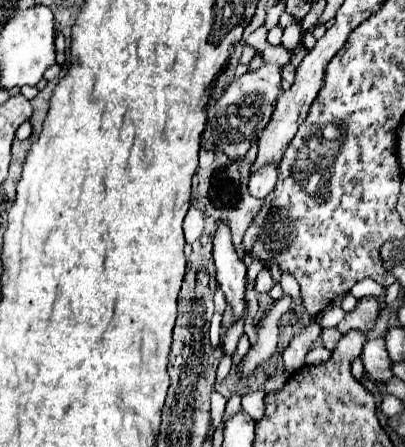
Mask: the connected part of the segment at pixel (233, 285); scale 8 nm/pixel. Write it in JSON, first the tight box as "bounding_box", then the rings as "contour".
{"bounding_box":[214,220,246,318],"contour":[[[218,220],[218,228],[214,234],[214,264],[216,264],[216,280],[220,282],[226,300],[234,306],[236,318],[244,314],[244,278],[246,264],[234,248],[232,232],[226,220]]]}

